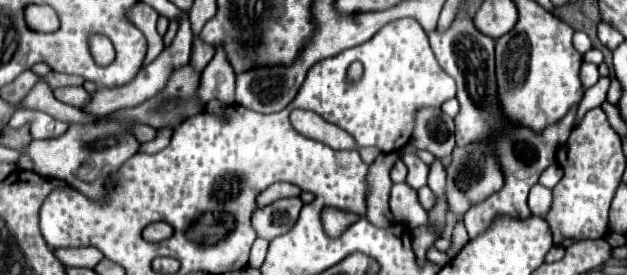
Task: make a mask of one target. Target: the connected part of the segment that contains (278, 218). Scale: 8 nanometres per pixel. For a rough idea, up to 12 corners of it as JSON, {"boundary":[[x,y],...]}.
{"boundary":[[277,199],[255,209],[257,237],[271,241],[291,231],[303,203]]}

